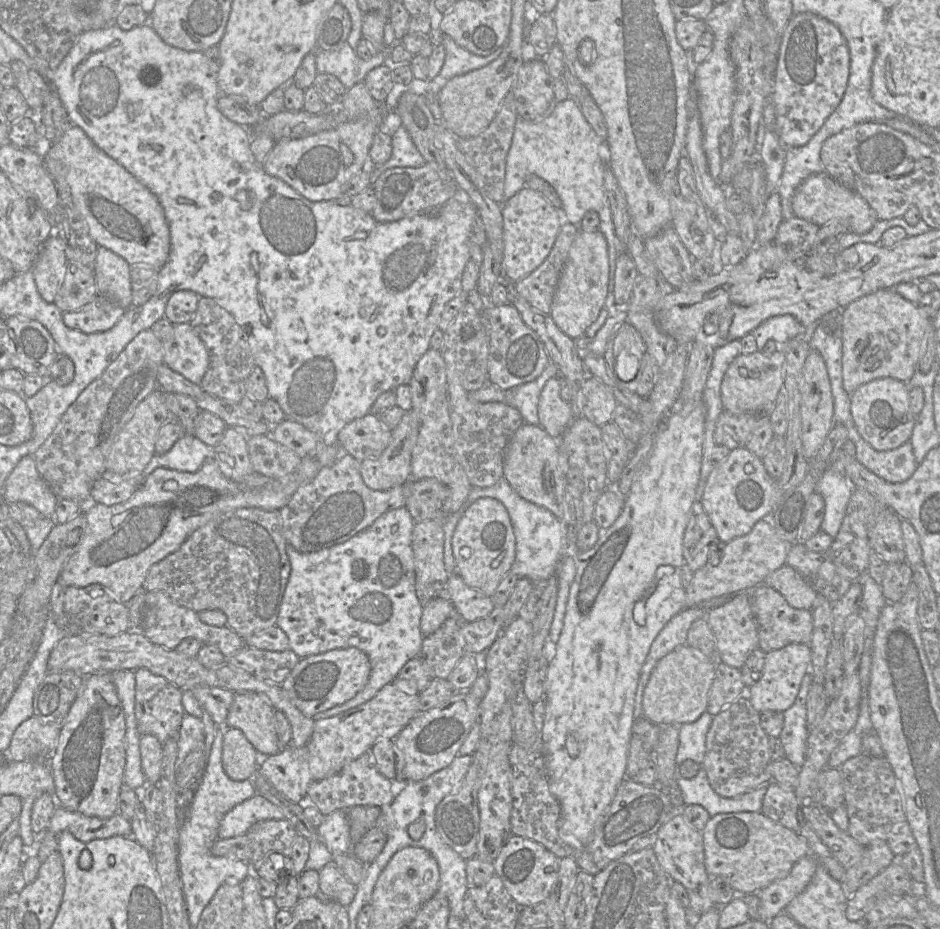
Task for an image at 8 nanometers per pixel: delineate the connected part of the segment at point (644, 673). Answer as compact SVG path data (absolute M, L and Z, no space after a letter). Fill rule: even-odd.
M697 606L685 608L674 615L656 636L641 668L635 696L634 719L644 717L643 693L657 662L675 648L686 644L690 625L699 618L705 618L707 612L709 611L703 611Z

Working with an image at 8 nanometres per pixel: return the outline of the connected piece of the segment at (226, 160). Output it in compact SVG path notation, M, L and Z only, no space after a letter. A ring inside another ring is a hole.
M111 23L99 29L84 31L79 36L68 54L58 65L58 67L53 72L44 72L44 75L42 76L44 76L56 90L56 93L68 114L71 123L76 125L77 127L80 127L99 149L101 149L108 156L116 160L128 172L135 176L145 187L147 187L157 197L164 209L165 217L170 228L171 248L168 260L159 269L159 284L162 285L161 290L163 289L163 292L164 290L167 292L167 295L165 295L161 299L161 301L153 308L161 309L160 319L165 317L163 316L163 311L165 311L167 302L173 294L171 292L175 289L179 288L180 290L191 290L198 294L200 297L209 297L215 300L221 307L231 313L235 317L236 321L240 325L243 325L245 330L248 332L248 342L256 365L259 366L265 374L269 396L278 402L286 415L286 419L294 420L302 424L308 430L319 435L324 441L330 441L330 438L334 436L345 425L372 412L371 410L374 402L382 393L389 390L394 390L399 385L409 384L417 362L422 357L422 355L430 348L430 338L433 332L438 328L438 321L444 306L452 298L462 292L462 275L466 263L470 260L470 233L478 214L478 210L463 192L459 192L457 196L450 199L448 202L441 206L437 216L427 216L423 213L417 213L392 222L378 222L370 213L366 213L362 210L356 209L351 205L341 206L333 200L311 201L305 198L283 180L265 172L262 164L256 161L250 149L252 139L250 128L253 127L241 126L229 120L219 111L217 107L217 101L219 96L221 95L217 82L219 70L219 64L210 60L203 52L185 51L166 44L158 36L158 34L149 23L134 27L129 31L122 30L117 25L115 25L115 23Z

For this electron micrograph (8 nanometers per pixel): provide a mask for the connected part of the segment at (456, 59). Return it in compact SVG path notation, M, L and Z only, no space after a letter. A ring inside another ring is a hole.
M444 35L442 44L445 48L445 61L439 75L447 80L488 65L496 60L506 47L505 43L490 55L479 56L459 46L448 35Z

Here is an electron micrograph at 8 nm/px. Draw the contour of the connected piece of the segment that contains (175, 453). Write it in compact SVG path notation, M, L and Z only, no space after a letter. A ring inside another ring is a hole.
M184 433L165 454L155 454L143 471L145 477L156 468L165 467L182 472L196 472L211 448L191 433Z

